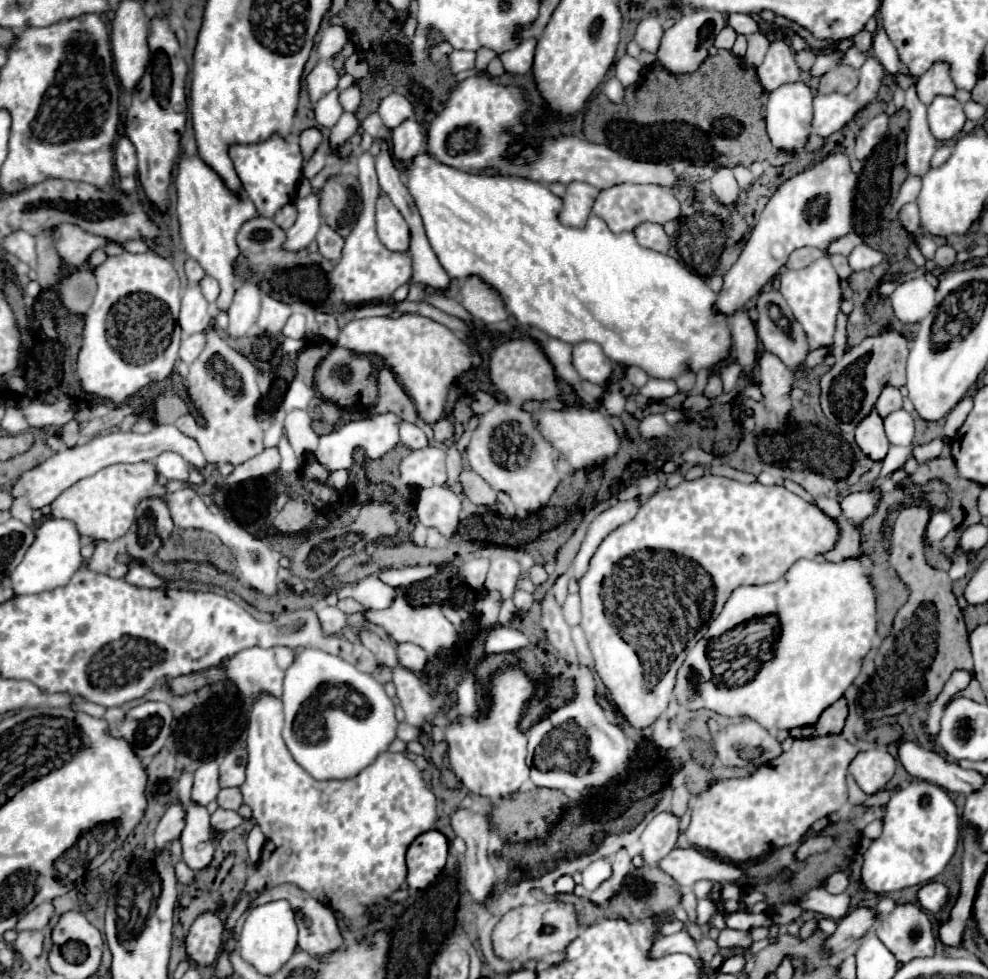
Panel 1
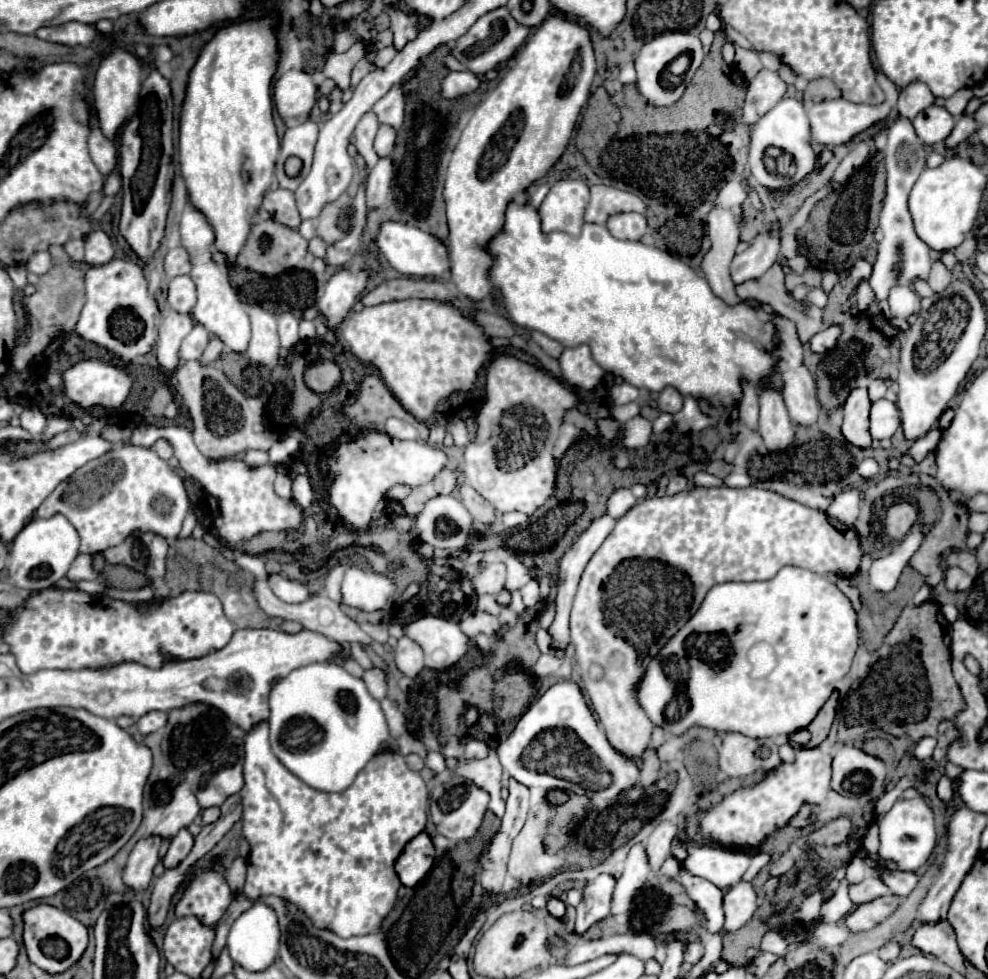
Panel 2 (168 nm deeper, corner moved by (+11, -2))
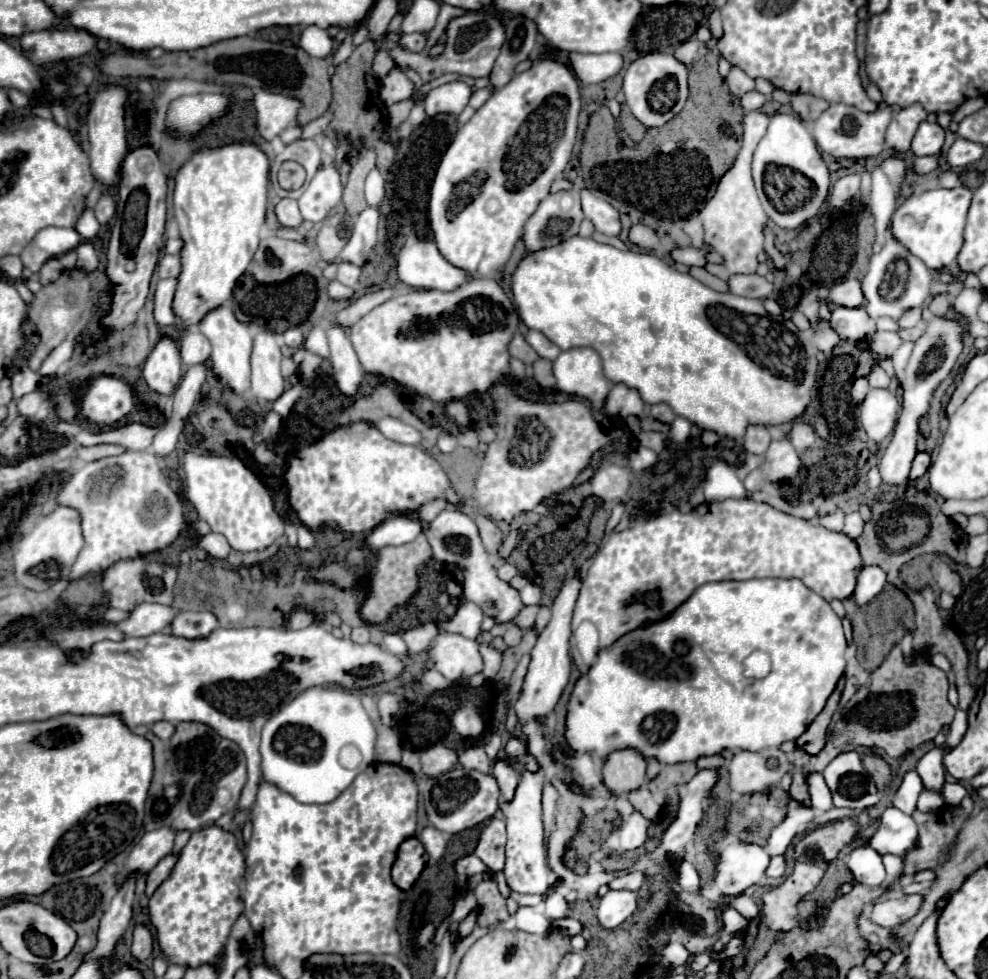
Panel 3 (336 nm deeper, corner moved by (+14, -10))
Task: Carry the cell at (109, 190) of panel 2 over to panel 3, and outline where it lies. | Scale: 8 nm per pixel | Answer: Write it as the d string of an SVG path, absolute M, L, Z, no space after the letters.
M102 194L100 200L98 200L98 204L96 204L96 208L94 208L94 214L96 214L96 218L98 218L100 224L106 224L114 216L114 210L116 210L114 198L110 194Z

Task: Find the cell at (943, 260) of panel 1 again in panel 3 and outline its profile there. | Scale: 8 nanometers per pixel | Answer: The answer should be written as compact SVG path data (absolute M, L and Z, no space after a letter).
M936 294L930 302L930 312L936 314L936 316L944 316L946 310L948 310L948 296L946 294Z

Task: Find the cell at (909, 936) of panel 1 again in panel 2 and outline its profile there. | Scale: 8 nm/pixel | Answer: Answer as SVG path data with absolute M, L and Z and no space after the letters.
M885 944L883 948L879 948L879 956L885 960L885 962L891 962L899 956L901 952L901 946L899 944Z

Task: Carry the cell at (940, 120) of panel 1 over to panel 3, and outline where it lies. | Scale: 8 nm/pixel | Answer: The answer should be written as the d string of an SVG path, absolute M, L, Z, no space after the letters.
M922 122L914 140L912 140L912 152L916 156L928 156L928 154L936 154L942 150L944 146L944 138L946 132L940 124L936 122Z

